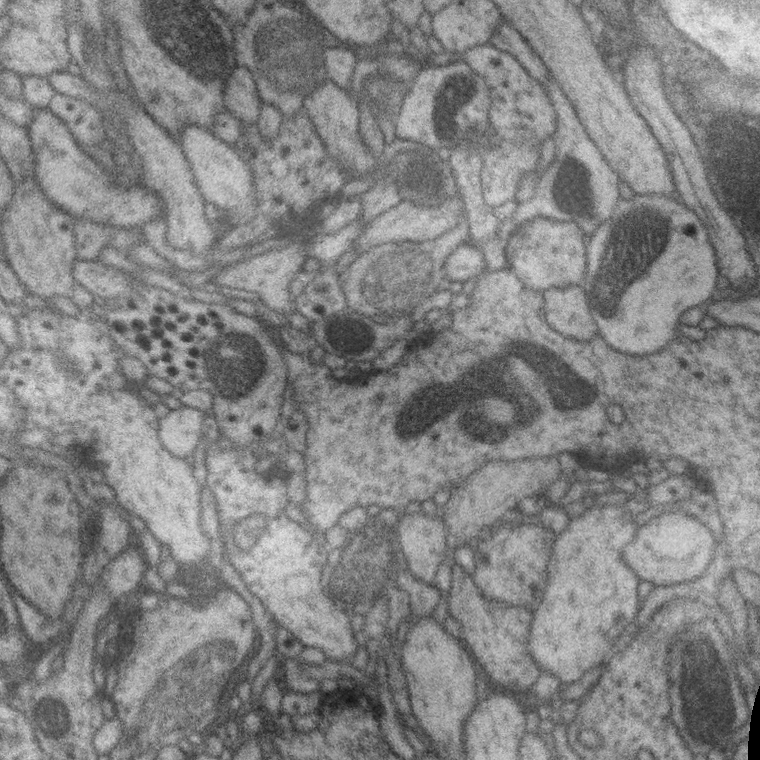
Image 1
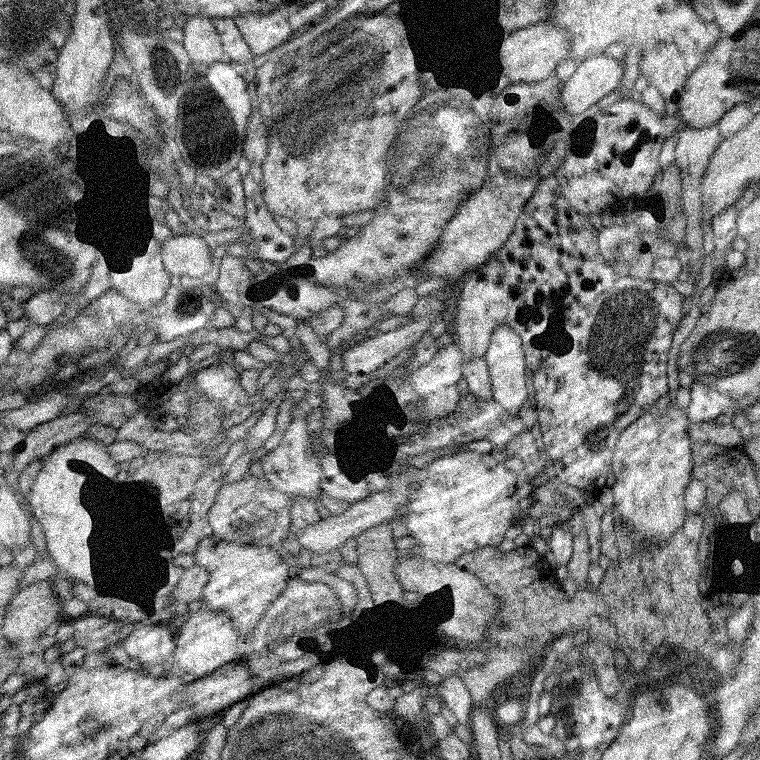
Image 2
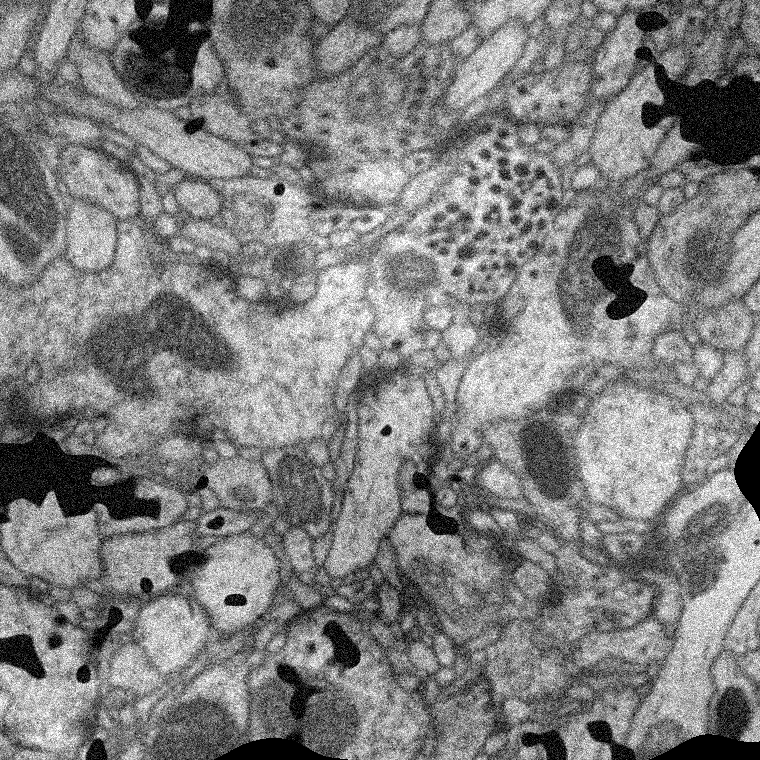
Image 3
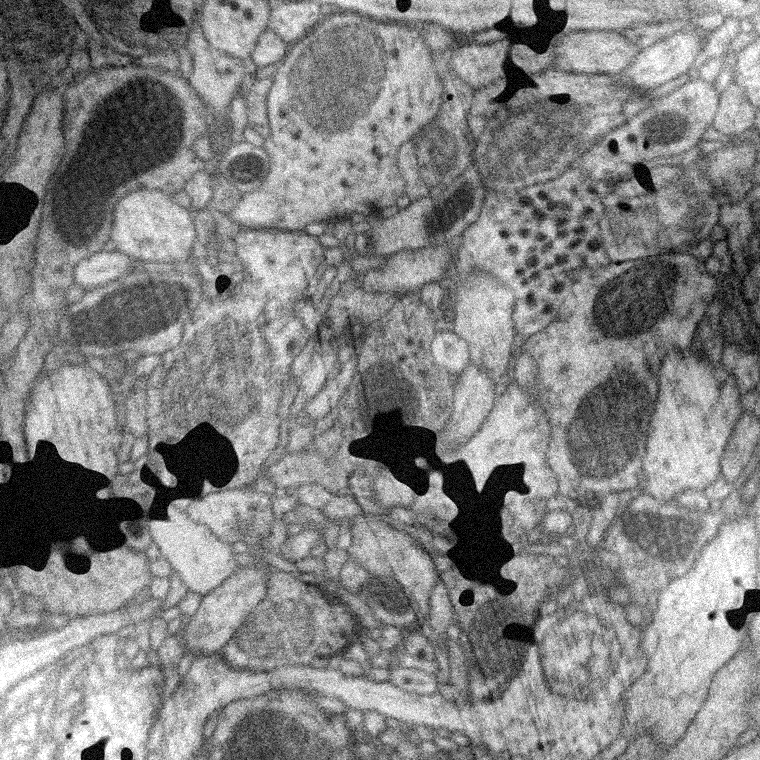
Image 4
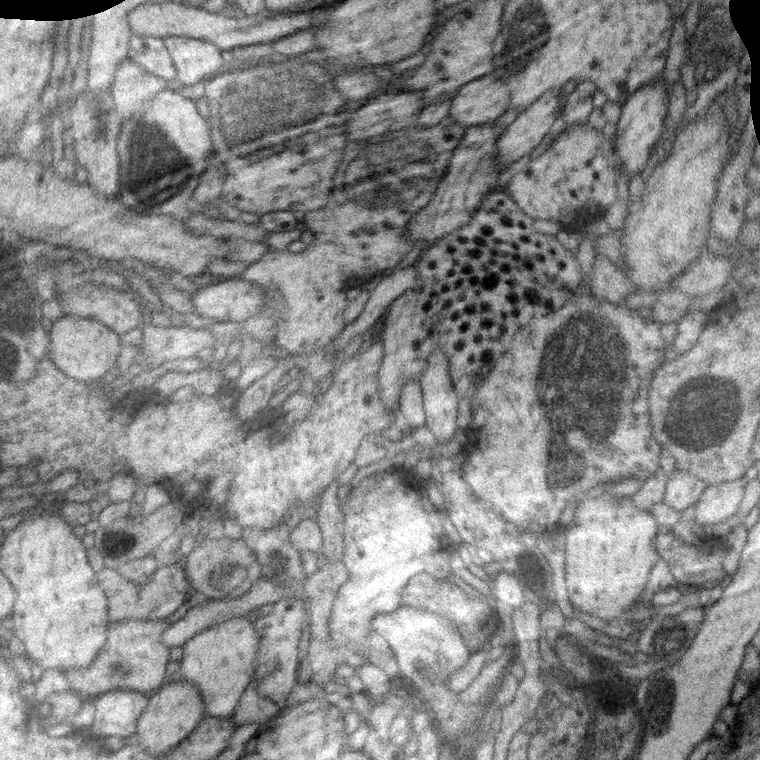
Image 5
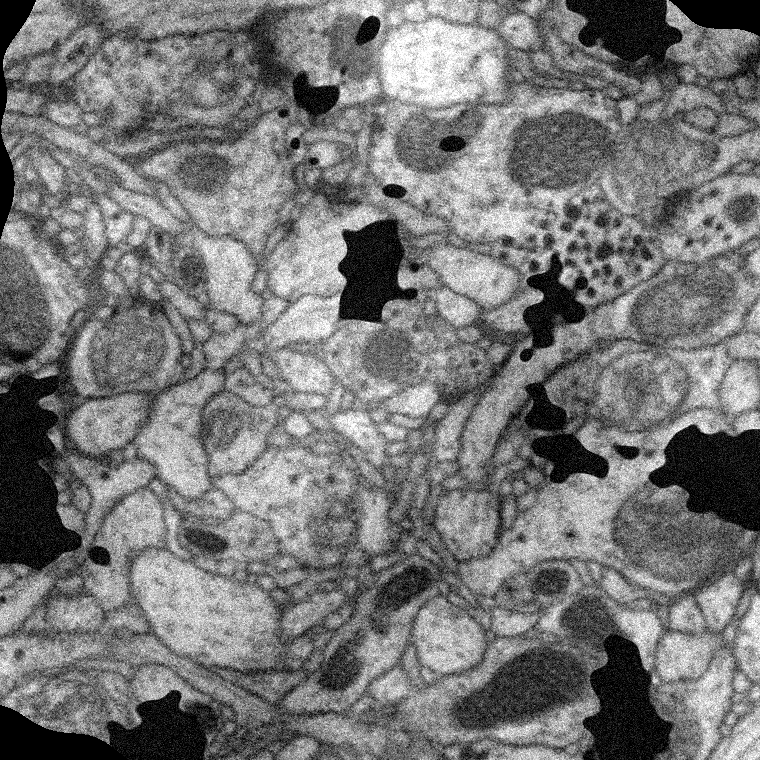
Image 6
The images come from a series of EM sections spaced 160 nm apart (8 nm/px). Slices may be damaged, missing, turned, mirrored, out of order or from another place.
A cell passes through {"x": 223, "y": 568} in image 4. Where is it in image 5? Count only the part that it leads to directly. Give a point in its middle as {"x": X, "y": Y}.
{"x": 220, "y": 659}

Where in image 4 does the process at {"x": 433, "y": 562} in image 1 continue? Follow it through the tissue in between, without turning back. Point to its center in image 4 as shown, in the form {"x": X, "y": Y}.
{"x": 238, "y": 516}

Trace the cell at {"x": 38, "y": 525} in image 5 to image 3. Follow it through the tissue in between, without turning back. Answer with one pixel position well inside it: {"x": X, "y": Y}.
{"x": 47, "y": 534}

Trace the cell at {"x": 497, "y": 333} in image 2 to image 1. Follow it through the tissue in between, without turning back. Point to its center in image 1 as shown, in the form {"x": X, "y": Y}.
{"x": 179, "y": 431}

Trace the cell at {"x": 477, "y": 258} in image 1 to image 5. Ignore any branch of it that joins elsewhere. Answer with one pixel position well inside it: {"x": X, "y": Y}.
{"x": 228, "y": 301}

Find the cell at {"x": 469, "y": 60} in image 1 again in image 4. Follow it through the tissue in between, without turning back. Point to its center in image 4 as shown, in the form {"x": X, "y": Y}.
{"x": 232, "y": 19}

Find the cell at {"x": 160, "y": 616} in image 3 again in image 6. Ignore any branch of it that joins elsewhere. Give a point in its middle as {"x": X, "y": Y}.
{"x": 97, "y": 426}

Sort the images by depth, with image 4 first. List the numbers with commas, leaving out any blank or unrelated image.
4, 6, 2, 5, 3, 1

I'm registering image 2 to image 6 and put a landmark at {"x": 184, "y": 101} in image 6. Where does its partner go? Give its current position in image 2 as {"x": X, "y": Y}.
{"x": 569, "y": 695}

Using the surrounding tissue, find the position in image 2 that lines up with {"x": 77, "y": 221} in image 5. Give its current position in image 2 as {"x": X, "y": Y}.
{"x": 149, "y": 159}

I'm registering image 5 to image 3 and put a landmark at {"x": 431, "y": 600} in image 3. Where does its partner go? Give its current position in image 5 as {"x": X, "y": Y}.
{"x": 433, "y": 705}

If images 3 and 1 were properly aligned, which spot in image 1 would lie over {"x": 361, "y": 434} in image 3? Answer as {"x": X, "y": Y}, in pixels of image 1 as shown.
{"x": 293, "y": 501}

